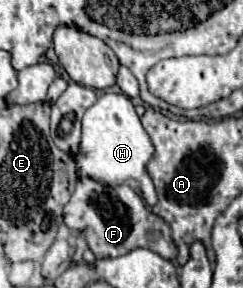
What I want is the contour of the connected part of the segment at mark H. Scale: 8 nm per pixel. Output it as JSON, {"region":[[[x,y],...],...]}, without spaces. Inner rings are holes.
{"region":[[[103,93],[93,107],[89,107],[82,119],[81,149],[75,155],[77,171],[107,187],[117,187],[125,181],[135,181],[140,188],[140,194],[151,207],[158,202],[153,179],[145,171],[149,159],[153,157],[153,143],[147,131],[141,125],[139,115],[135,113],[133,103],[123,93]]]}

